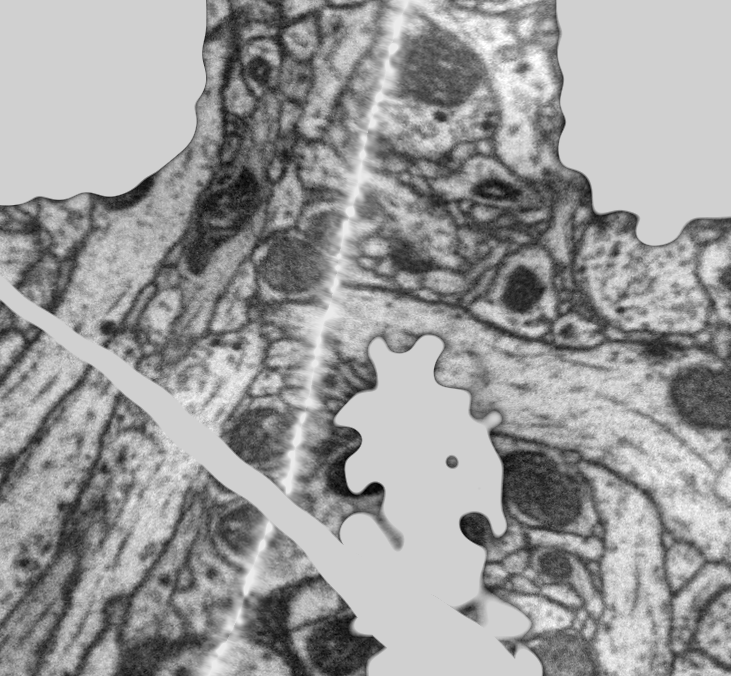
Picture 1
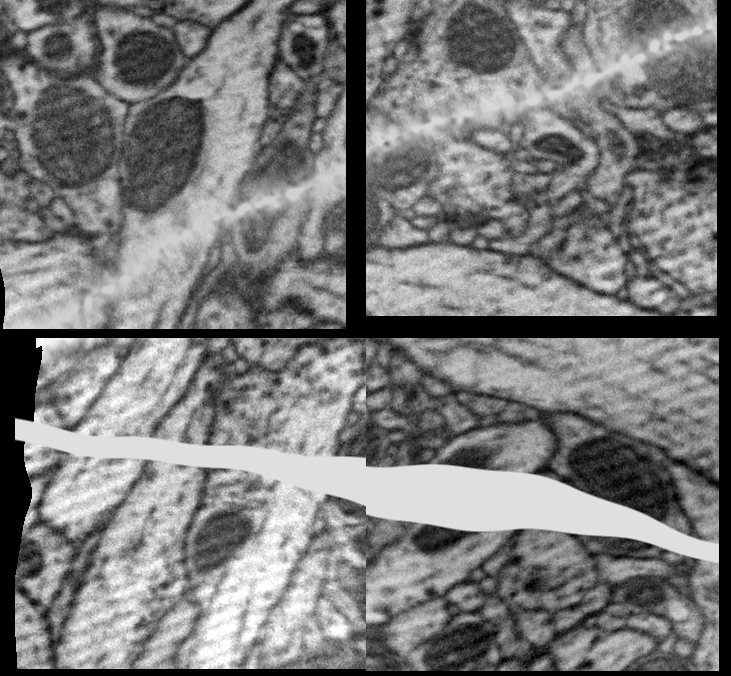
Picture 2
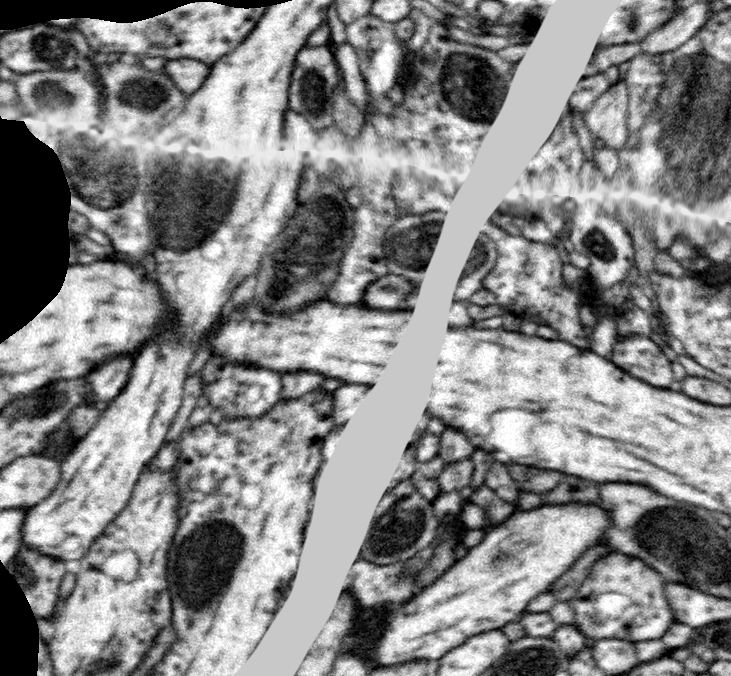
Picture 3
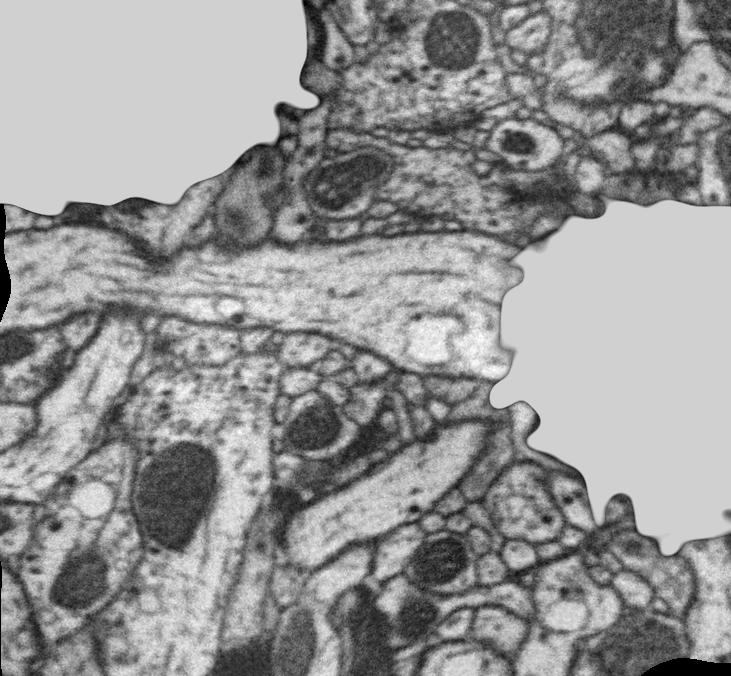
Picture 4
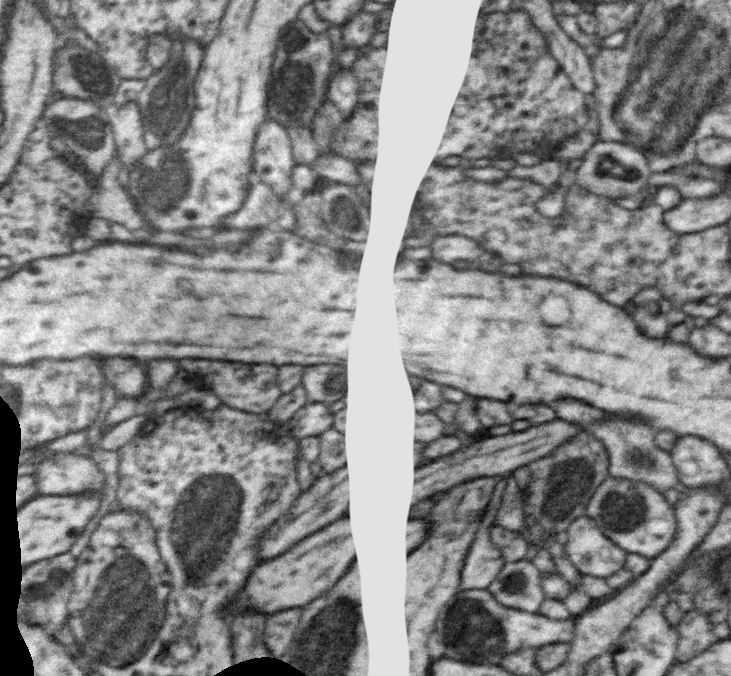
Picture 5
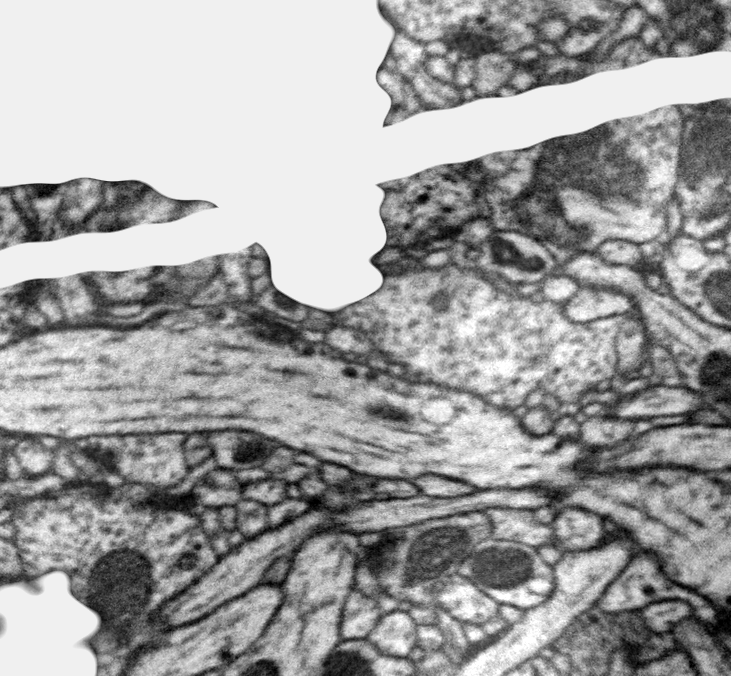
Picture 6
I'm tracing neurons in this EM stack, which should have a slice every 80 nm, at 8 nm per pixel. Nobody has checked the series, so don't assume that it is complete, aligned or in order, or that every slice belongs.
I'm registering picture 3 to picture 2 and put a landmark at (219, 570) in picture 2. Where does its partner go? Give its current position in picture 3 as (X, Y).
(205, 592)

